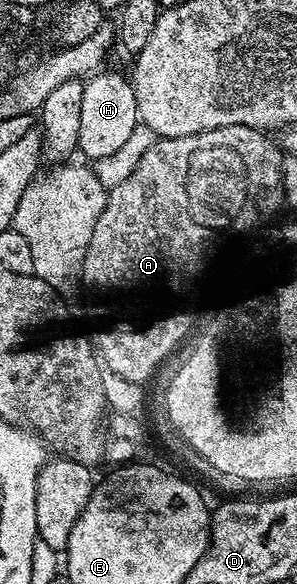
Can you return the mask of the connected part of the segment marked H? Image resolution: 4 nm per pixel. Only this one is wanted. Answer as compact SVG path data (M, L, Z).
M99 71L85 81L84 102L80 114L80 134L76 141L82 147L85 159L95 162L120 150L140 121L133 83L114 72Z

